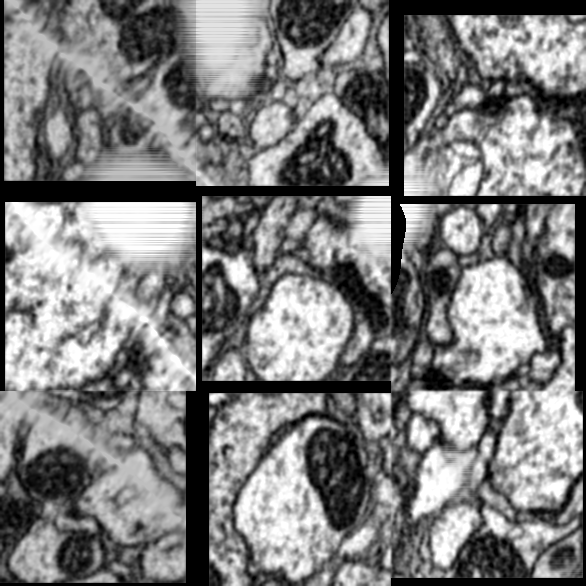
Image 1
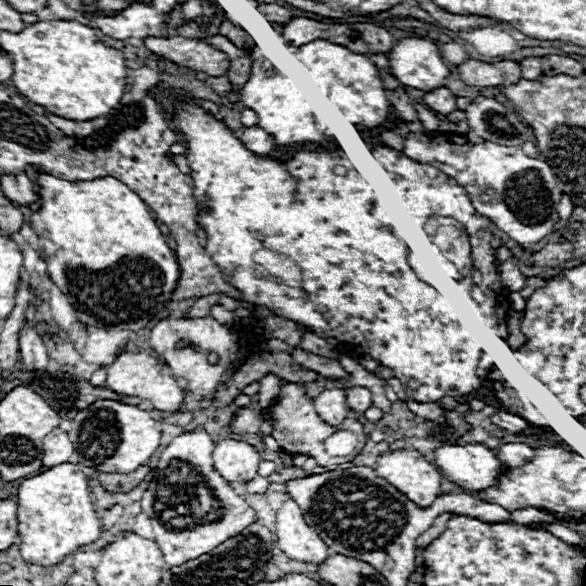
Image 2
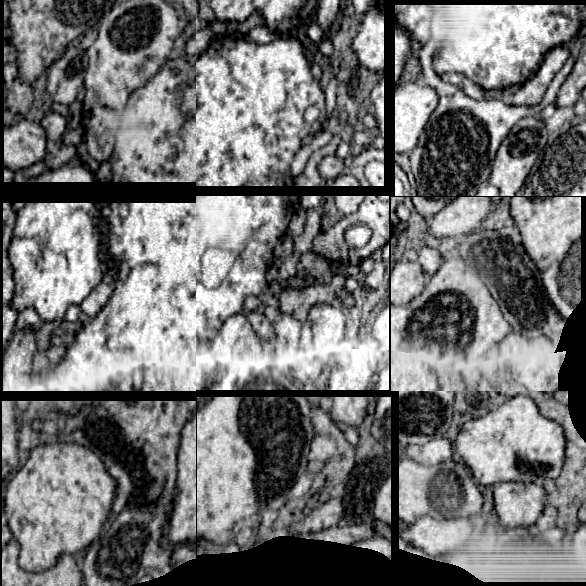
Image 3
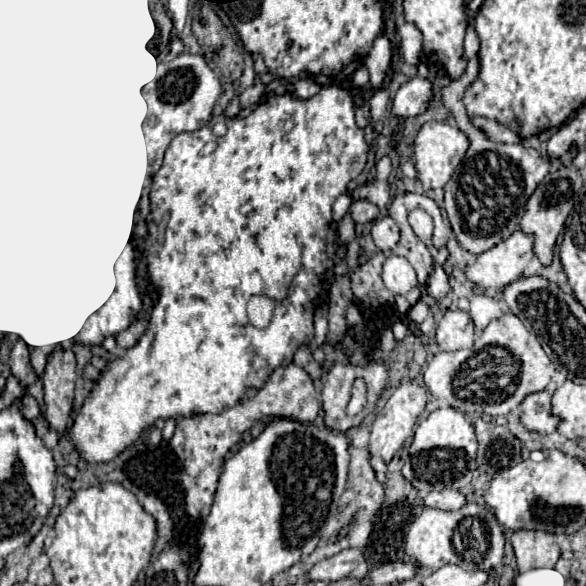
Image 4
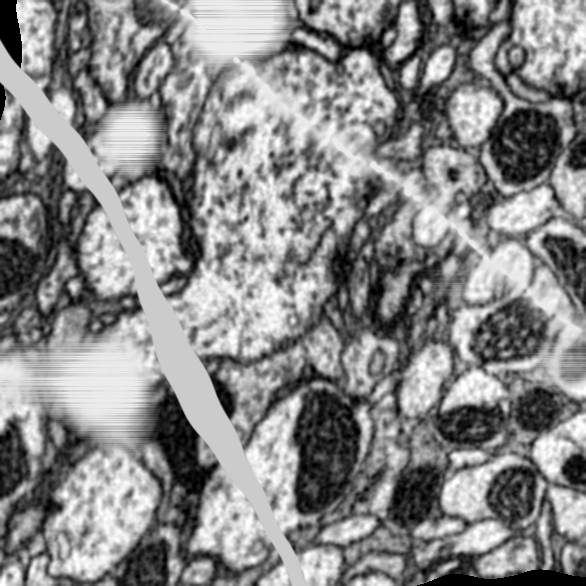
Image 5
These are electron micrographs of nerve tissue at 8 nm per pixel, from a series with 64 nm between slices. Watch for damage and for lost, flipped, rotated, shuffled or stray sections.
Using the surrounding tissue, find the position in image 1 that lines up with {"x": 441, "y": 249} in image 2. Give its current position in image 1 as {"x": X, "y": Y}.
{"x": 450, "y": 183}

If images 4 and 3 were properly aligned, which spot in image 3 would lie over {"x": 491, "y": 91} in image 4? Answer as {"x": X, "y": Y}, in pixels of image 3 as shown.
{"x": 452, "y": 49}

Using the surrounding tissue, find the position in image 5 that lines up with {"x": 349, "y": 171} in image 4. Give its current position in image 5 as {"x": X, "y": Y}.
{"x": 382, "y": 130}

